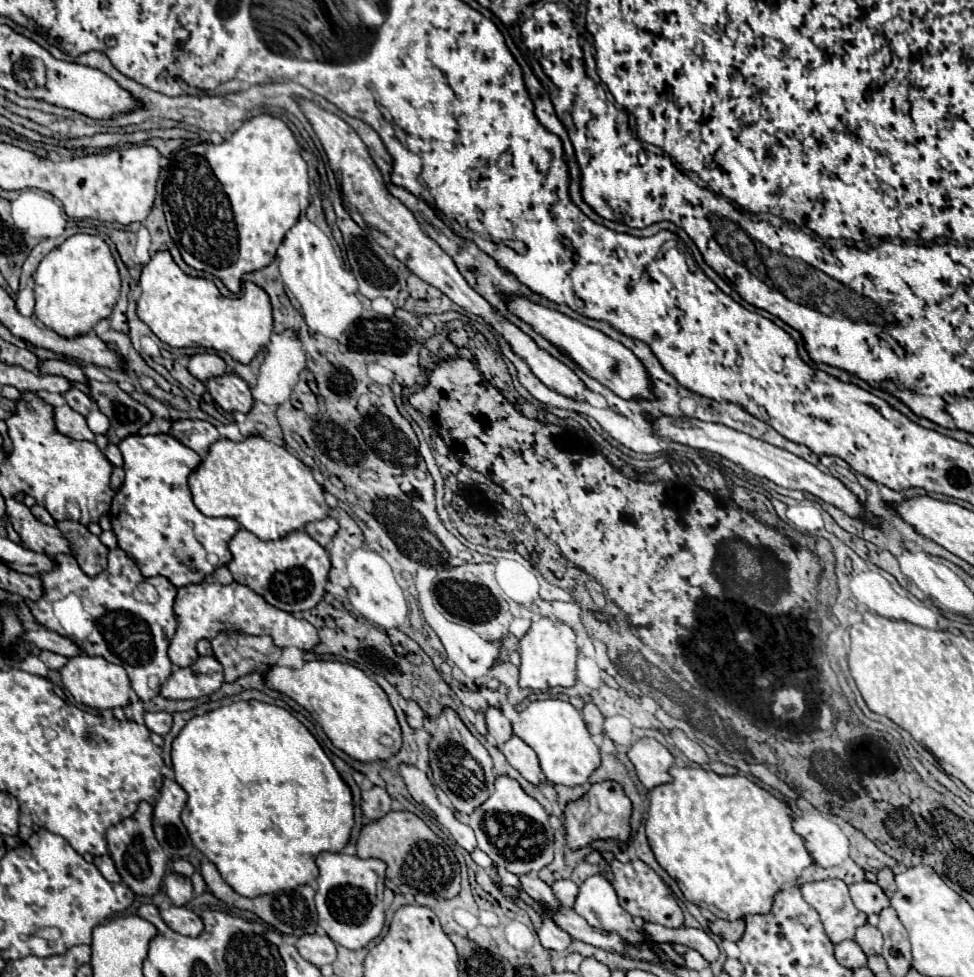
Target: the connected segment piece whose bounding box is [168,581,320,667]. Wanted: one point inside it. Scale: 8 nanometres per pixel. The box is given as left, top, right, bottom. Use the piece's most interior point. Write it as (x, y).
(202, 611)

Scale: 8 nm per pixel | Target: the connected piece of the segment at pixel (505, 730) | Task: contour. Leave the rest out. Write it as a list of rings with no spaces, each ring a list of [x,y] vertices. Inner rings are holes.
[[[498,707],[486,709],[486,725],[488,725],[488,737],[496,745],[502,745],[504,741],[508,741],[508,737],[512,737],[512,725]]]

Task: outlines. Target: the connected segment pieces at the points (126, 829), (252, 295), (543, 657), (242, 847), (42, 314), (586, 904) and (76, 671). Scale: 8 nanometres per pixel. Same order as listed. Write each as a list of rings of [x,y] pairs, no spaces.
[[[142,801],[138,805],[138,811],[132,817],[112,825],[106,837],[108,837],[110,857],[114,859],[114,865],[122,877],[122,883],[134,895],[146,895],[146,897],[156,895],[162,887],[162,877],[168,865],[168,857],[160,849],[160,843],[156,841],[154,831],[152,831],[152,807]]]
[[[158,251],[142,267],[140,287],[142,295],[136,313],[150,331],[170,347],[206,347],[224,351],[240,363],[250,363],[254,355],[268,345],[272,333],[272,307],[266,291],[252,281],[244,283],[242,297],[226,299],[210,279],[186,275],[168,251]]]
[[[542,617],[538,621],[532,621],[532,627],[518,643],[520,653],[520,687],[534,689],[534,691],[546,691],[552,687],[570,687],[576,681],[576,635],[574,631],[562,623],[552,621],[548,617]]]
[[[238,701],[220,709],[214,709],[206,715],[200,717],[192,717],[182,731],[178,733],[178,737],[172,743],[172,767],[176,773],[176,781],[184,787],[184,791],[188,793],[188,801],[182,809],[182,821],[192,837],[192,843],[218,867],[218,871],[222,873],[224,881],[240,895],[244,897],[258,897],[258,895],[268,895],[274,891],[282,891],[282,889],[294,889],[298,885],[310,883],[318,877],[318,867],[316,867],[316,855],[322,851],[342,851],[344,845],[350,839],[350,831],[354,827],[354,805],[352,805],[352,791],[350,787],[344,783],[344,779],[340,777],[340,773],[336,771],[334,763],[330,761],[330,757],[322,751],[322,747],[318,745],[318,741],[314,739],[314,735],[286,709],[276,707],[276,705],[268,705],[262,701]]]
[[[72,235],[60,247],[52,249],[38,265],[34,275],[34,297],[36,297],[36,317],[52,331],[62,337],[84,335],[96,327],[100,319],[110,317],[116,301],[120,297],[120,275],[108,245],[96,235]]]
[[[592,875],[592,877],[588,877],[588,879],[580,885],[580,891],[578,891],[578,897],[576,897],[576,903],[574,903],[572,909],[574,909],[580,917],[584,917],[592,927],[602,927],[602,929],[608,929],[608,931],[616,931],[620,937],[624,937],[624,941],[626,941],[628,947],[630,947],[628,957],[640,959],[640,961],[656,961],[656,953],[650,949],[650,943],[646,941],[642,929],[638,929],[638,927],[634,925],[634,921],[632,921],[632,915],[626,913],[626,911],[620,907],[614,887],[612,887],[602,875]]]
[[[76,655],[70,657],[68,663],[60,669],[64,687],[72,693],[78,703],[96,707],[96,709],[112,709],[112,707],[126,707],[130,695],[130,679],[120,665],[114,665],[98,655]]]

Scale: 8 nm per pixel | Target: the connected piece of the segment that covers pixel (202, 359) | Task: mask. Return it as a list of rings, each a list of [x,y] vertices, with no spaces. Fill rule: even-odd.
[[[196,353],[194,357],[190,357],[188,363],[188,371],[200,379],[202,383],[206,383],[212,377],[224,375],[226,373],[226,363],[220,355],[216,353]]]

